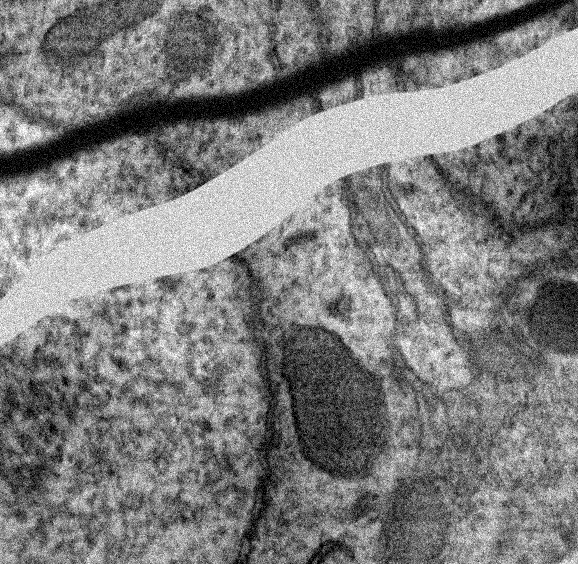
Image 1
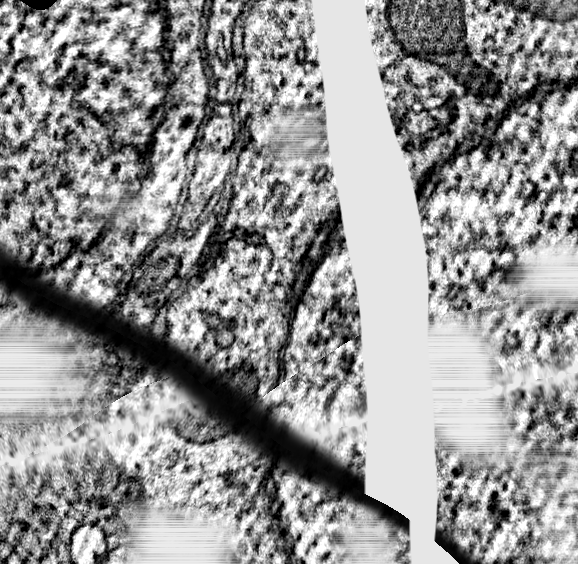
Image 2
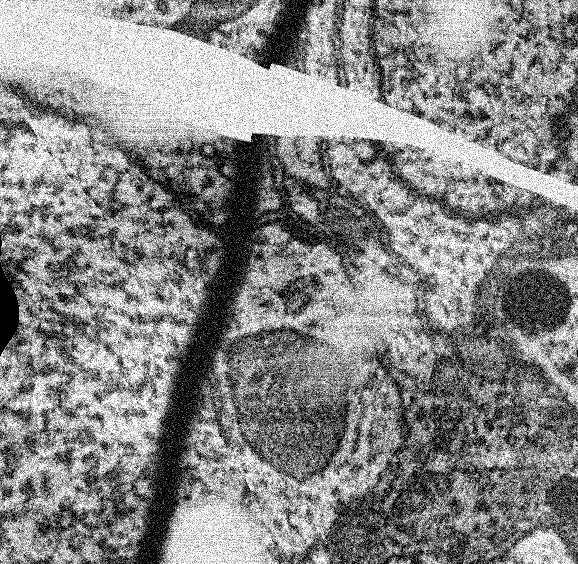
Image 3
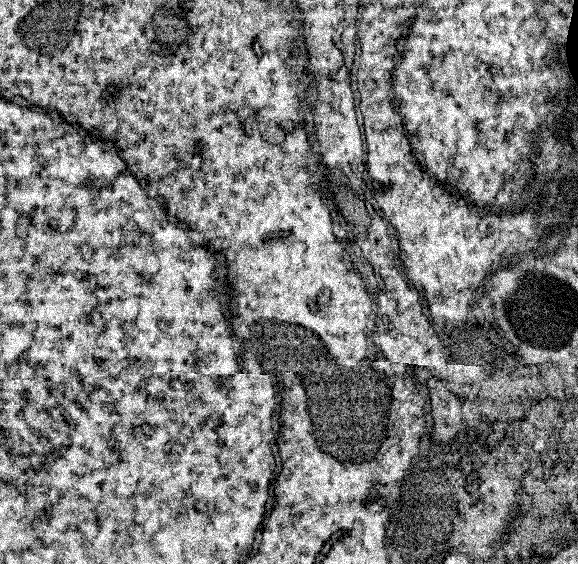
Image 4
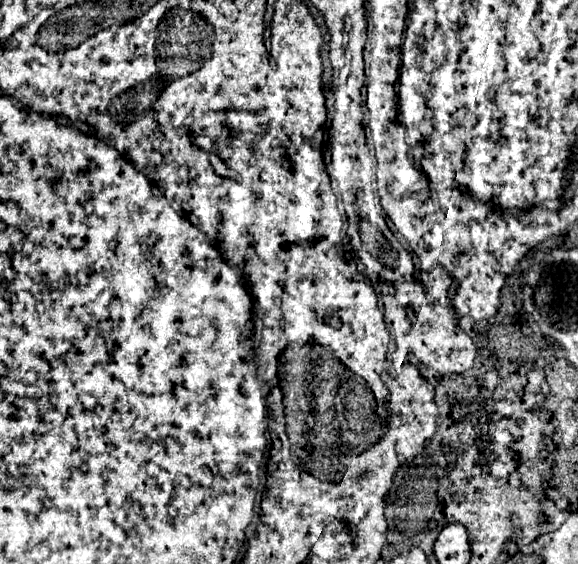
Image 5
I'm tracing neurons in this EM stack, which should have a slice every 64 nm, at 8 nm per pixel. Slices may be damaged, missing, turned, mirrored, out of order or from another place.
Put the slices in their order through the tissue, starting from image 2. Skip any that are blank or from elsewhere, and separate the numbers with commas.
2, 3, 5, 1, 4

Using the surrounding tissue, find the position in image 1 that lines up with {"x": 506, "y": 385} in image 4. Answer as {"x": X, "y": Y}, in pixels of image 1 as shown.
{"x": 492, "y": 390}

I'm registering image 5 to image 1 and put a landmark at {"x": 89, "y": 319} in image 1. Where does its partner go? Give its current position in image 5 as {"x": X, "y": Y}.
{"x": 83, "y": 337}

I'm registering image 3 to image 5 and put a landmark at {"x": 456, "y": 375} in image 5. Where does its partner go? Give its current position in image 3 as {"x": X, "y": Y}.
{"x": 418, "y": 383}

